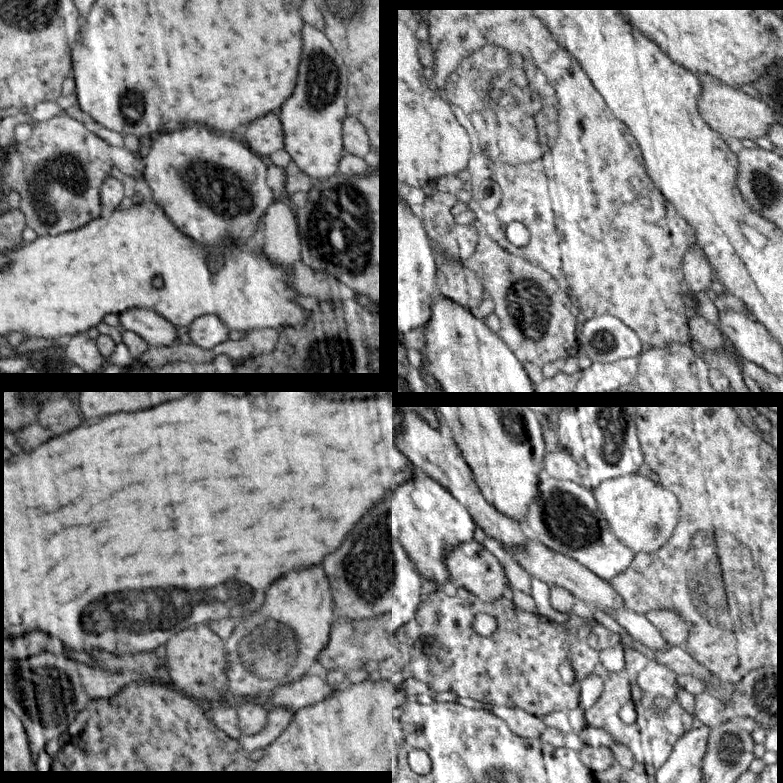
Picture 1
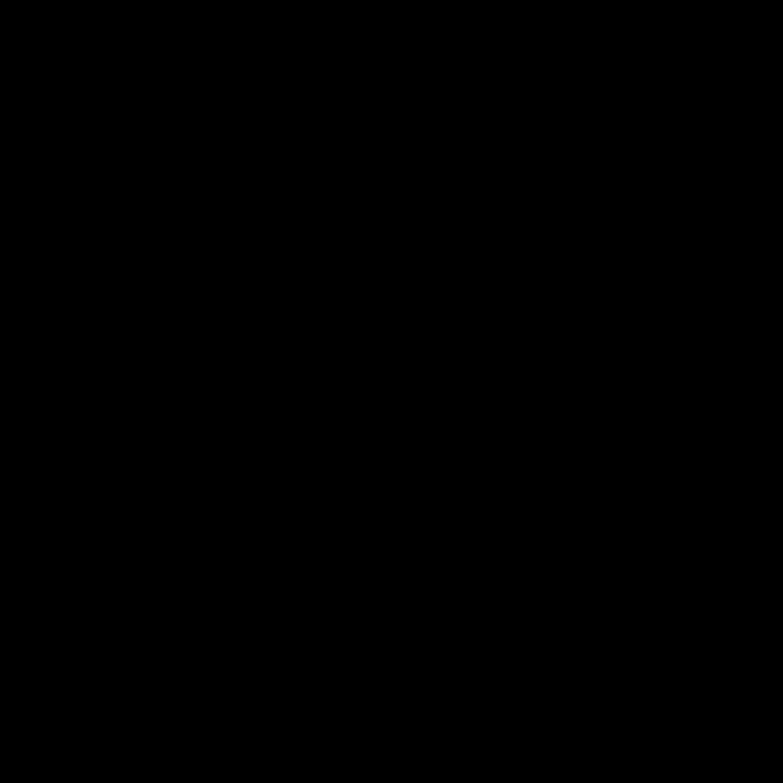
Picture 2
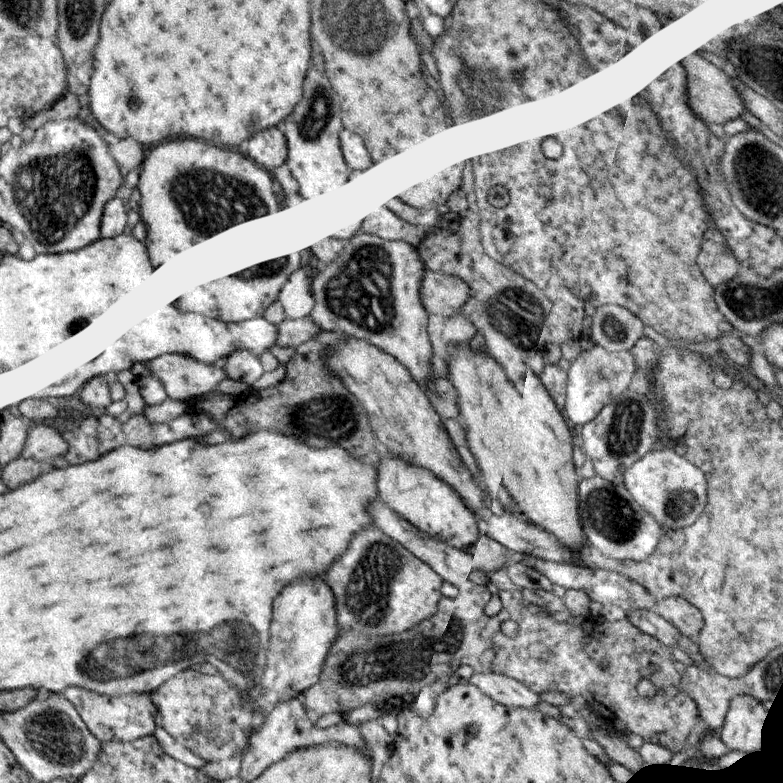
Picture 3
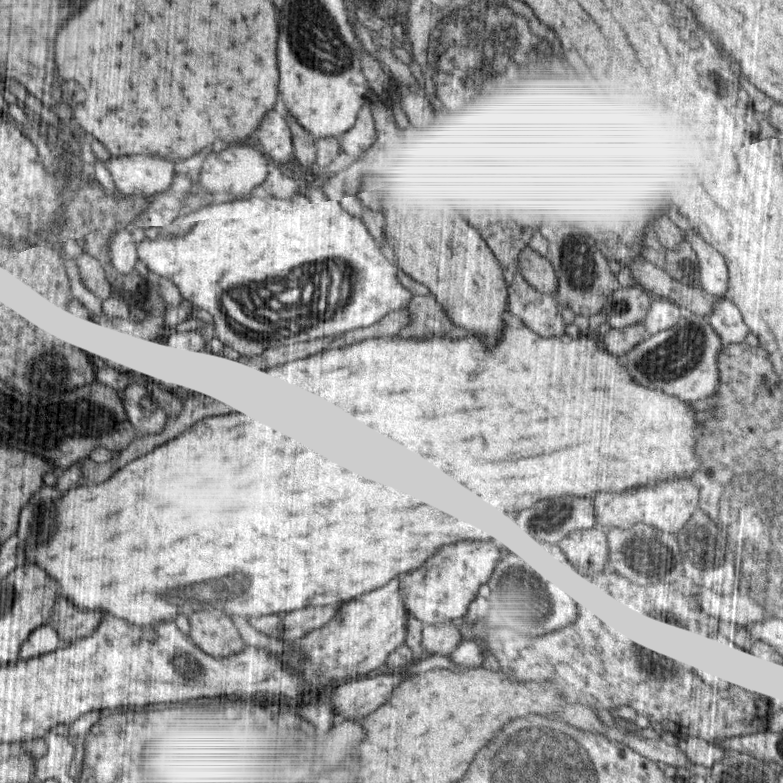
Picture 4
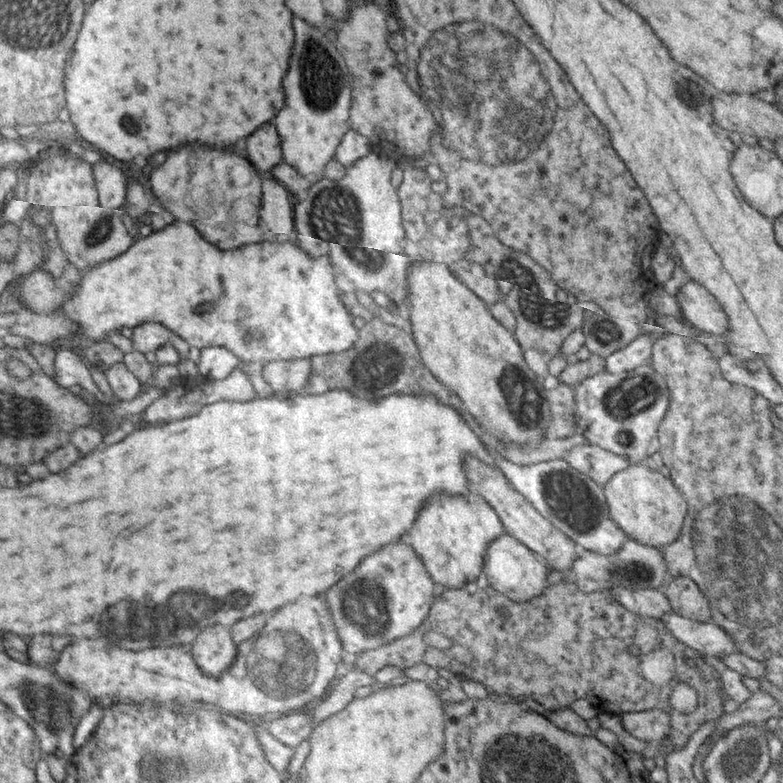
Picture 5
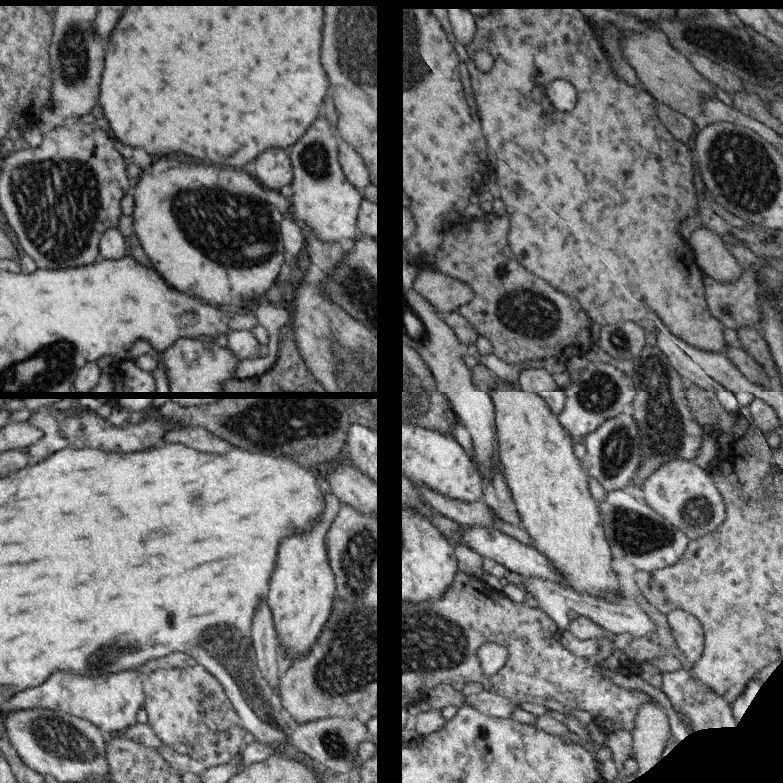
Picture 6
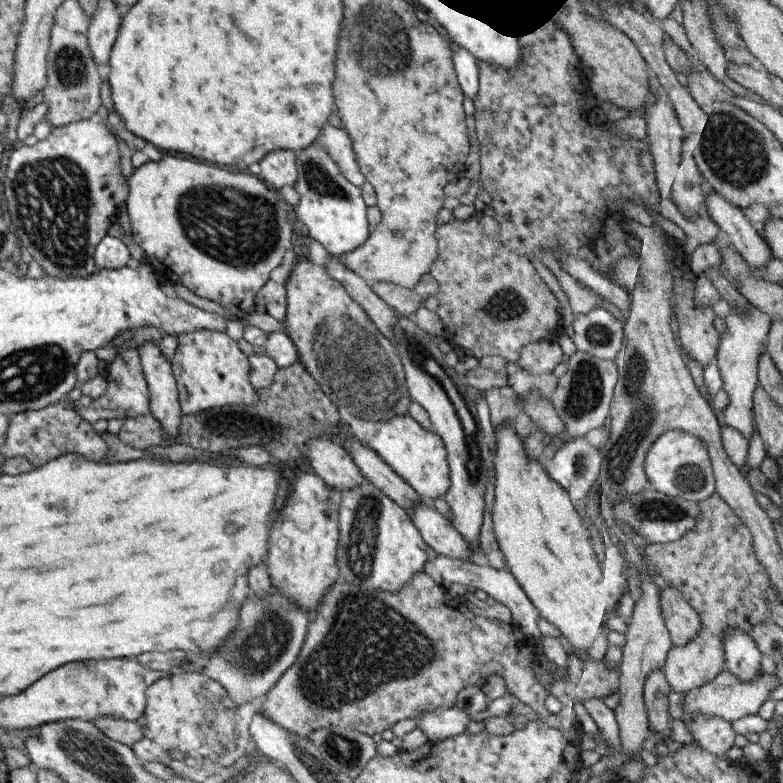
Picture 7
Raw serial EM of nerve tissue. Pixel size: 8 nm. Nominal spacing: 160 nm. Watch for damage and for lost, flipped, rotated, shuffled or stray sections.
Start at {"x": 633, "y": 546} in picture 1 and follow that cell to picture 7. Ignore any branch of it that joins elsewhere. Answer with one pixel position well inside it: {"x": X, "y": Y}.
{"x": 677, "y": 465}

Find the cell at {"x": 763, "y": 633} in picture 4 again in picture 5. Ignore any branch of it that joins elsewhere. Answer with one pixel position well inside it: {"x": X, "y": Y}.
{"x": 707, "y": 639}

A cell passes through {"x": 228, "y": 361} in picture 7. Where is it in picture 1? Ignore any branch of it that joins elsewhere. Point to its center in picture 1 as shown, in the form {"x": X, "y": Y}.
{"x": 151, "y": 327}

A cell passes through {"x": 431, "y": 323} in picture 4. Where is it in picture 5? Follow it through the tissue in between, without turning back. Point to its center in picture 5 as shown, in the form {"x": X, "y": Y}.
{"x": 383, "y": 361}

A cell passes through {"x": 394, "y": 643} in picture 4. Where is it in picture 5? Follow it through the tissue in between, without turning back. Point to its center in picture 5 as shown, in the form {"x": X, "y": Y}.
{"x": 390, "y": 593}

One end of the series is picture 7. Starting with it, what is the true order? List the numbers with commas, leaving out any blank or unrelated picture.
7, 6, 3, 1, 5, 4

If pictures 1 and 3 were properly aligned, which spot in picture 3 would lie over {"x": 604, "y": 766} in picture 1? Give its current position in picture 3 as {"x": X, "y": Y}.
{"x": 618, "y": 746}

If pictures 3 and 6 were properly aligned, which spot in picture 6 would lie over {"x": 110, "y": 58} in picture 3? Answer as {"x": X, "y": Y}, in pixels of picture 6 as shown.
{"x": 115, "y": 77}

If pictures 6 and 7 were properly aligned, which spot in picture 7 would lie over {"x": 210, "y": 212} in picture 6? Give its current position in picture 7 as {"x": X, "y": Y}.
{"x": 213, "y": 213}

